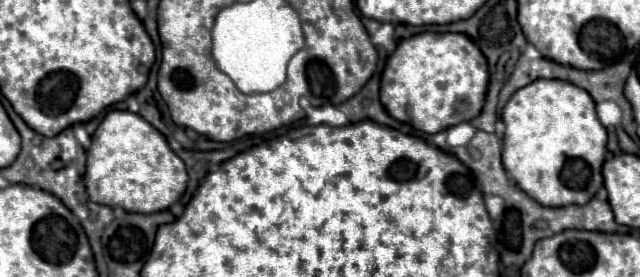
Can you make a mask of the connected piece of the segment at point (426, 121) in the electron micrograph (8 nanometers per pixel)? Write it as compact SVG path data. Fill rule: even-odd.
M420 33L398 43L380 81L380 101L386 111L424 133L438 133L462 121L474 119L488 85L488 63L482 51L464 33ZM456 99L466 99L468 109L458 111Z

